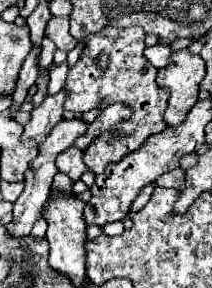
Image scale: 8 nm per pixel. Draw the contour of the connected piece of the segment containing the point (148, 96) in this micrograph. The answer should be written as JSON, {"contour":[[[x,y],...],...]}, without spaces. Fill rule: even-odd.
{"contour":[[[104,27],[98,33],[88,35],[86,47],[78,59],[78,63],[68,71],[68,79],[64,89],[68,91],[68,99],[64,103],[64,110],[74,113],[85,113],[93,108],[105,109],[112,103],[122,103],[132,109],[130,119],[124,119],[114,127],[114,131],[104,131],[98,135],[82,153],[86,167],[92,173],[102,173],[110,163],[124,159],[130,151],[136,151],[146,143],[146,139],[166,127],[164,111],[168,105],[168,91],[156,85],[156,67],[146,61],[142,55],[144,51],[144,29],[142,27]],[[104,53],[108,57],[108,67],[100,71],[98,55]]]}

